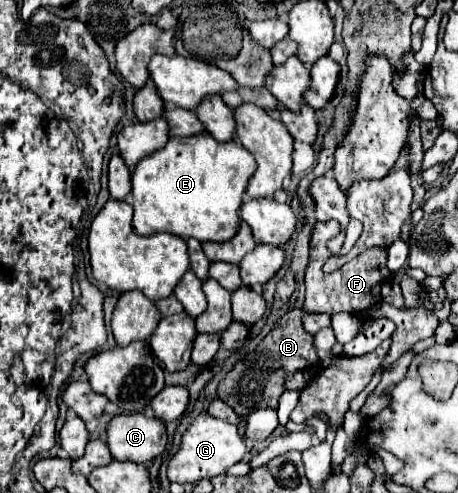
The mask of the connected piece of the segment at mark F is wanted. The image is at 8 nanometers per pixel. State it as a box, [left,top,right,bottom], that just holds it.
[305,221,391,313]

